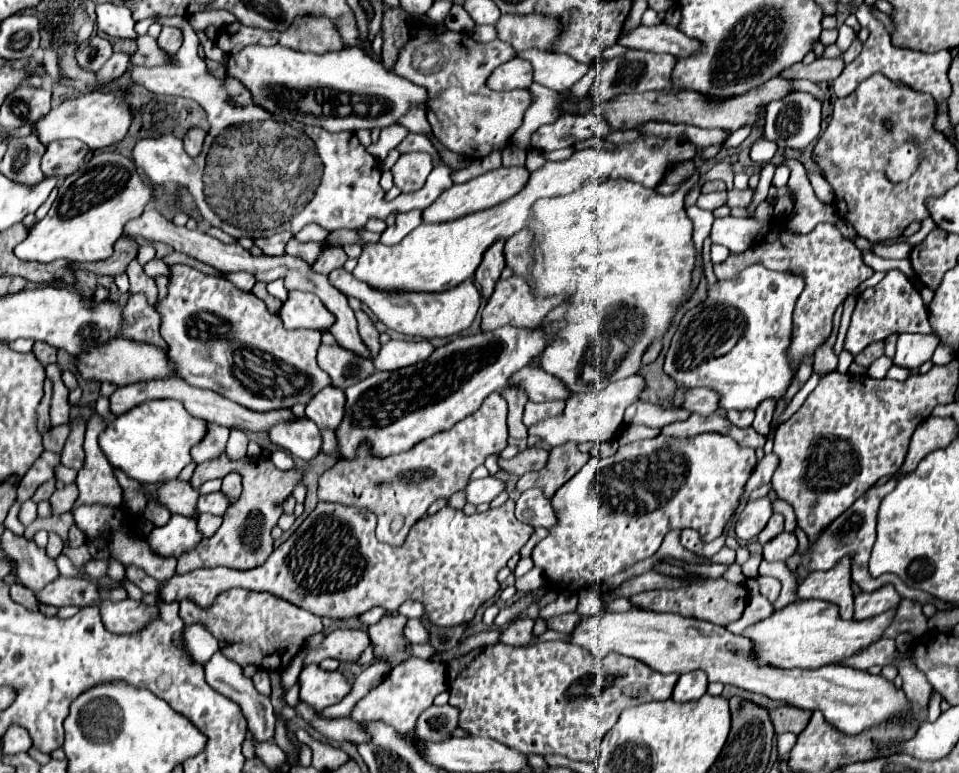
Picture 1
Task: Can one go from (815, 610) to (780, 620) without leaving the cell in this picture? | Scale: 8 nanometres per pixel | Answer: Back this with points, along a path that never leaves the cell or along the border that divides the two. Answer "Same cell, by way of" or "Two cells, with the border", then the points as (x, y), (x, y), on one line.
Same cell, by way of (797, 617)

